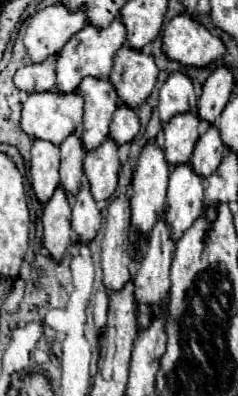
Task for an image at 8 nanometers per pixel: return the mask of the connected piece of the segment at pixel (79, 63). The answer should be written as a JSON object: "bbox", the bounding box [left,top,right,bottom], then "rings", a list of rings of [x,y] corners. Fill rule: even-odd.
{"bbox":[56,18,126,92],"rings":[[[114,18],[110,26],[106,28],[98,28],[92,26],[90,22],[84,26],[84,30],[76,32],[64,46],[64,50],[60,50],[58,54],[58,62],[56,62],[56,90],[60,92],[72,92],[76,90],[76,86],[80,84],[80,80],[84,76],[96,76],[96,78],[108,78],[110,70],[112,70],[112,60],[116,50],[124,44],[126,40],[126,30],[124,30],[124,22],[122,18]]]}

